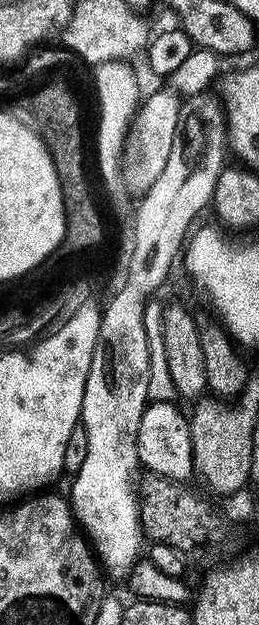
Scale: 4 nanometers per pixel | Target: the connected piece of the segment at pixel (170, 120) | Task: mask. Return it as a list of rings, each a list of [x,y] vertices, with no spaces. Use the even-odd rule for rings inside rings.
[[[174,87],[164,88],[152,93],[139,105],[137,114],[132,122],[132,129],[126,149],[126,181],[131,189],[144,192],[155,183],[164,170],[171,155],[172,142],[181,127],[181,112],[184,105],[181,93]]]

